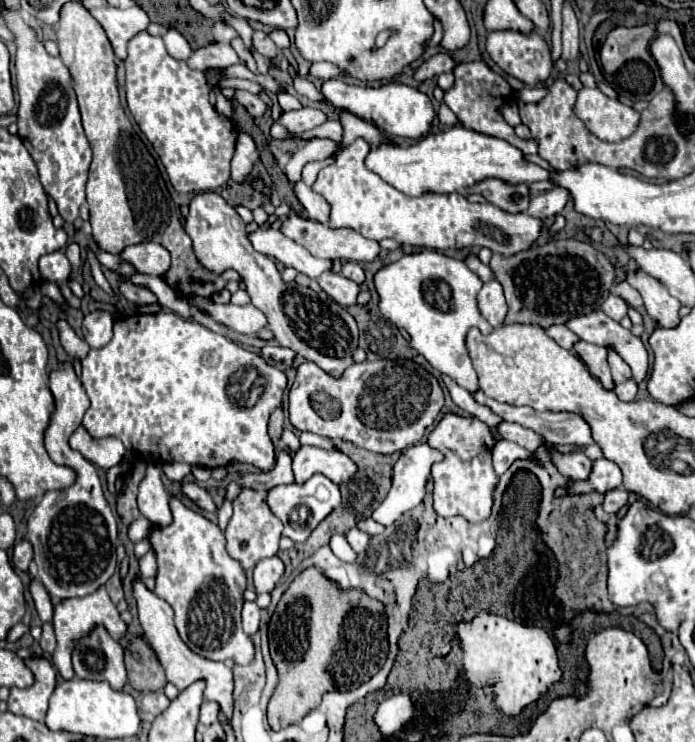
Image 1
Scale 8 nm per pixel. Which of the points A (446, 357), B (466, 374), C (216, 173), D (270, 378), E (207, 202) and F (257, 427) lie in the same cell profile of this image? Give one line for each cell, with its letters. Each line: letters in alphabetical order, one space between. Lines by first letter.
A B
C
D F
E

